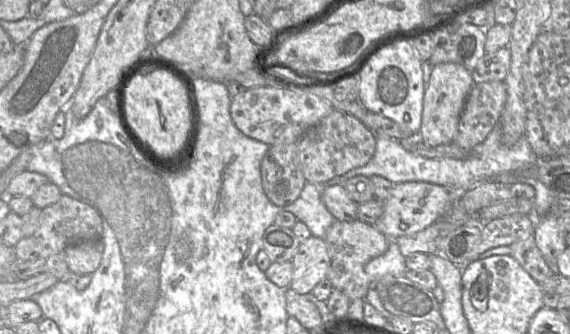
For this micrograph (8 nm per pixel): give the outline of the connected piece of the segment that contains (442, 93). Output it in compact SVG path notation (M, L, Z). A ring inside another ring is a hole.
M441 63L432 67L430 80L424 89L421 126L418 131L427 146L453 141L466 98L473 86L472 72L458 63Z

